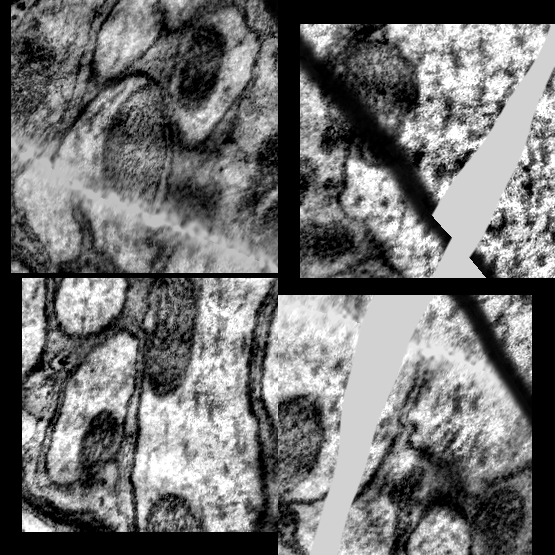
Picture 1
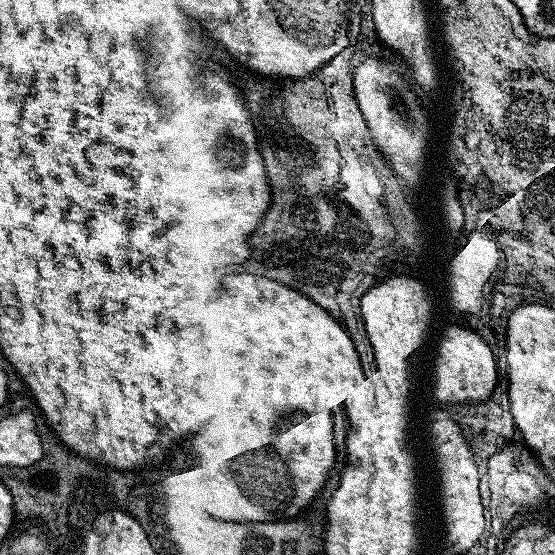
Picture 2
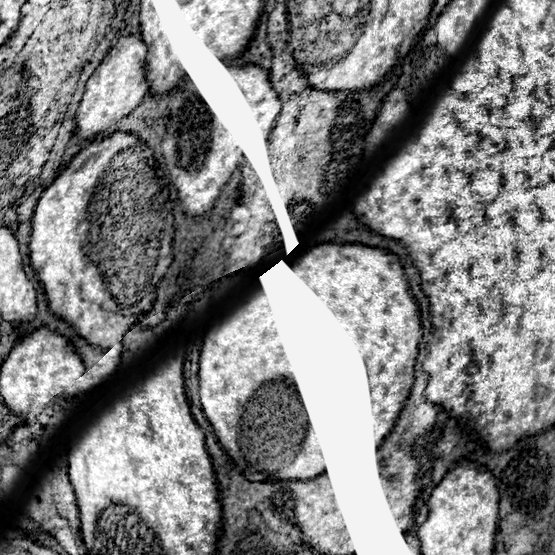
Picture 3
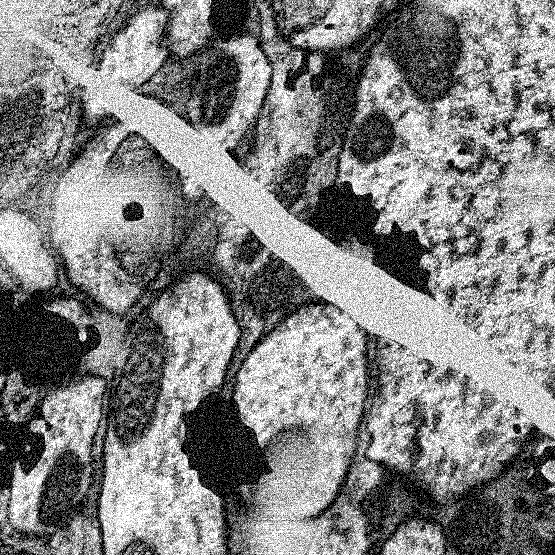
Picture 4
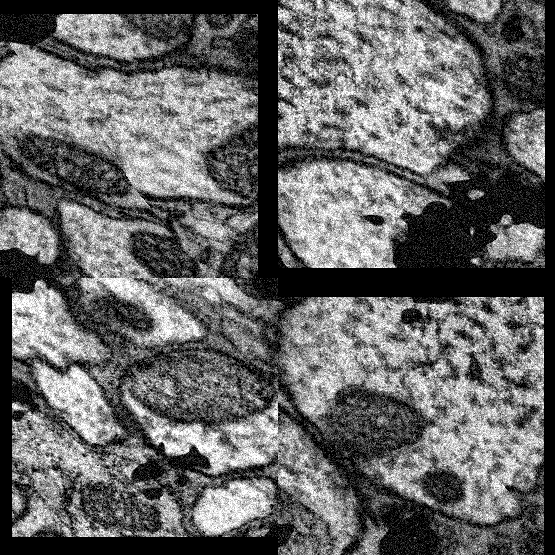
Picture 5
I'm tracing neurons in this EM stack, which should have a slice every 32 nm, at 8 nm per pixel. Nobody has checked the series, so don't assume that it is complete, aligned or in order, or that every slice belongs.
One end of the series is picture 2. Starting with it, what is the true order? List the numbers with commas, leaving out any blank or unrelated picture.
2, 5, 4, 3, 1

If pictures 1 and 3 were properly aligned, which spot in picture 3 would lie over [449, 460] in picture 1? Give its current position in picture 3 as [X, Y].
[471, 414]

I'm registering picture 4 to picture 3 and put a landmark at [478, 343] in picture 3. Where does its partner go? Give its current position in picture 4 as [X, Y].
[424, 398]

